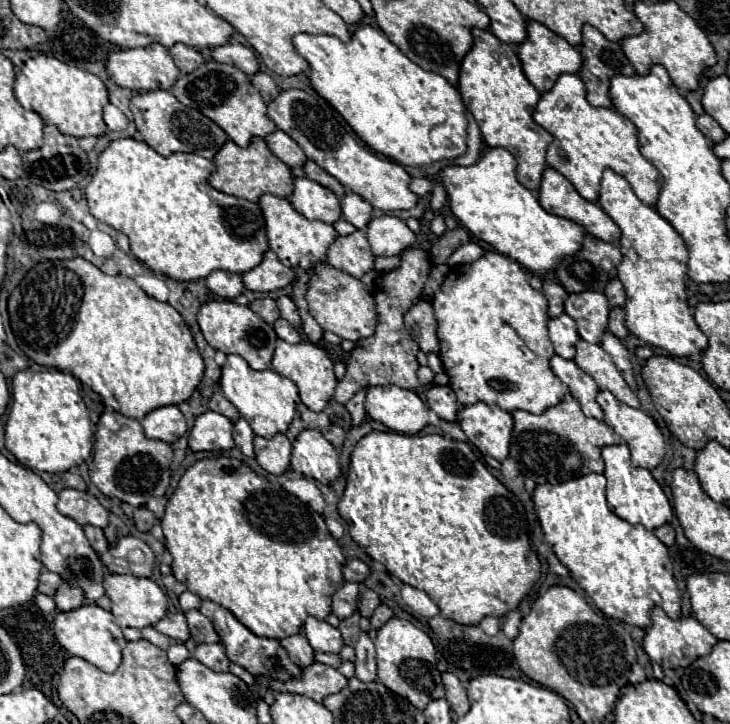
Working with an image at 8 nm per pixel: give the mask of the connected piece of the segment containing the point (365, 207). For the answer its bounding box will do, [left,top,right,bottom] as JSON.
[342,193,372,229]

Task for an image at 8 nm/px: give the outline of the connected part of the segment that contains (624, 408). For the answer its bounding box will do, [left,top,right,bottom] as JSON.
[596,391,666,471]

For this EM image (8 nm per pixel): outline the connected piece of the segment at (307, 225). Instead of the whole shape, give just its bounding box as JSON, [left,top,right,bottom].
[260,195,338,269]

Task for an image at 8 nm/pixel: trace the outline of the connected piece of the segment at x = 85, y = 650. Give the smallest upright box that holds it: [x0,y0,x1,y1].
[54,605,126,673]

